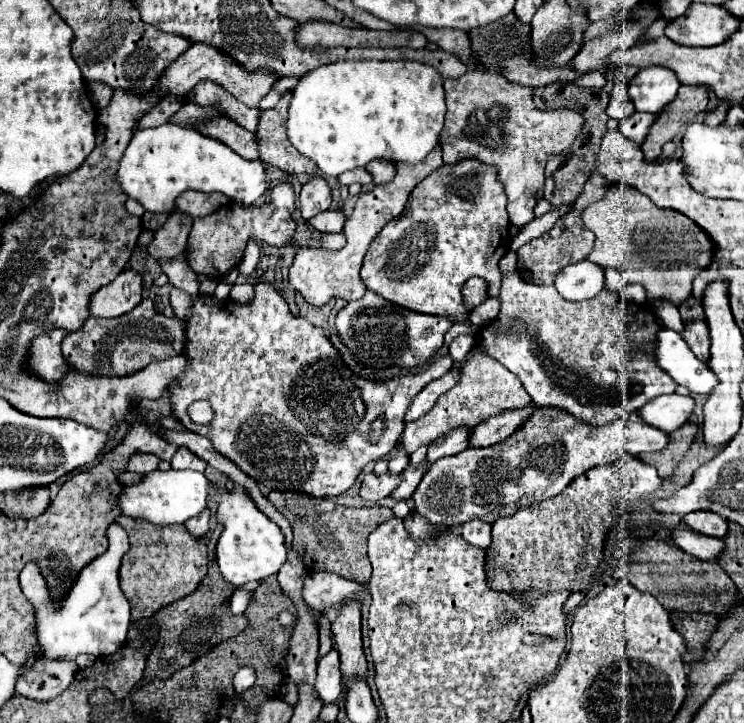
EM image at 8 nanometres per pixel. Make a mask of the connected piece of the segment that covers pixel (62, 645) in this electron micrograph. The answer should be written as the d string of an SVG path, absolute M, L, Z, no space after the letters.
M115 522L107 528L107 538L109 541L107 552L95 558L79 574L79 580L77 584L73 584L71 594L67 594L57 608L51 604L51 596L47 592L45 580L37 564L27 564L23 568L21 590L37 610L37 636L39 636L43 658L73 660L77 654L109 656L123 646L131 618L129 618L129 604L119 588L119 566L121 566L121 558L129 550L129 538L127 532Z

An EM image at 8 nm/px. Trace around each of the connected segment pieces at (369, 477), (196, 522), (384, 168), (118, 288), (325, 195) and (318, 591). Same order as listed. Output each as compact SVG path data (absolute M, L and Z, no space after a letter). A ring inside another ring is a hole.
M367 472L359 490L359 496L367 502L381 502L383 498L387 498L399 484L401 476L399 474L391 474L391 472L383 472L383 474L375 474L375 472Z
M205 508L199 516L193 516L185 522L187 530L193 534L193 536L203 536L207 530L209 530L209 518L211 518L211 510Z
M380 159L369 162L366 169L373 176L373 183L375 185L392 181L396 174L393 163Z
M127 268L91 298L89 312L91 316L99 318L123 316L141 302L141 290L141 274L133 268Z
M313 178L311 182L307 182L303 188L301 188L301 194L299 194L299 210L301 210L301 216L305 220L317 216L319 212L325 212L329 210L331 206L331 188L327 186L327 182L323 178Z
M309 572L305 578L303 598L315 610L327 610L331 606L343 604L359 594L365 586L343 580L331 572Z

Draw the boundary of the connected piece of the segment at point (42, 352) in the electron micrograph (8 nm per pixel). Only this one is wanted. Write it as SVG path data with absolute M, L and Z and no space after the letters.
M51 330L33 340L29 364L39 378L47 382L57 382L61 376L67 374L69 364L61 354L61 340L65 336L67 332L63 330Z

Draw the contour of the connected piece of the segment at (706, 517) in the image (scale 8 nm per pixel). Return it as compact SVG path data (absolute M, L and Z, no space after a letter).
M701 510L701 512L689 512L683 516L683 522L695 530L701 532L705 536L715 536L715 538L723 538L727 534L727 522L709 510Z

